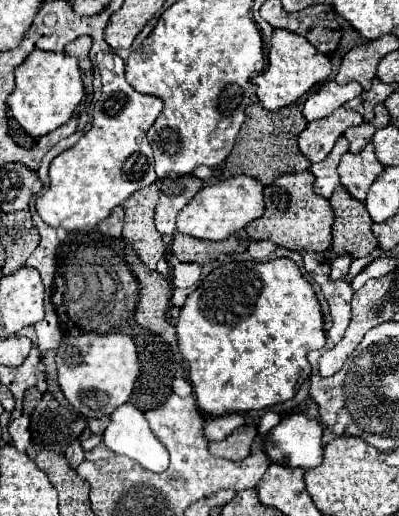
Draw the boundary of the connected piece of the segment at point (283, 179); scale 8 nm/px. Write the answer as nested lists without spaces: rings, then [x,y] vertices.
[[[309,170],[299,174],[283,174],[273,184],[265,186],[265,214],[253,220],[245,230],[251,240],[271,240],[277,246],[293,252],[325,252],[331,244],[333,208],[329,200],[315,194],[313,174]]]

